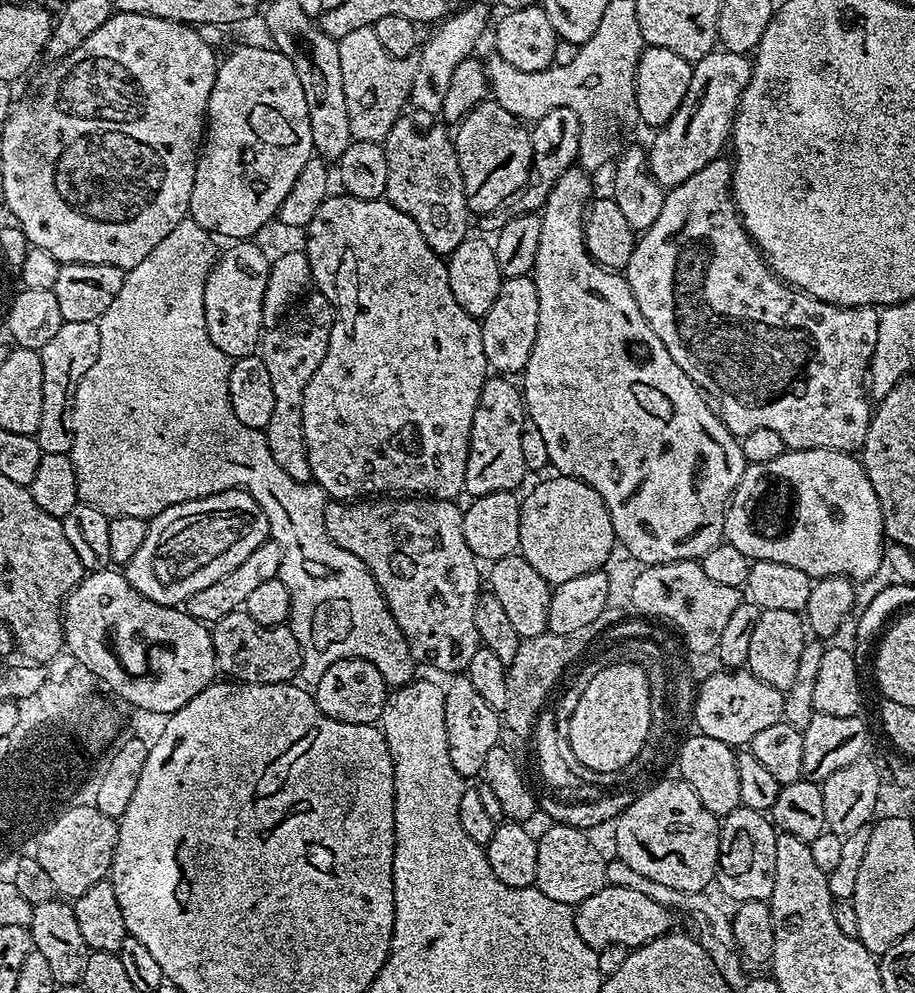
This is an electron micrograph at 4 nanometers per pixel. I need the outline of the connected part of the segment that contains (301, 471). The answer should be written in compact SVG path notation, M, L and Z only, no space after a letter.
M319 290L309 291L306 298L301 299L283 319L263 333L258 345L258 354L262 362L266 362L270 386L274 390L274 411L270 413L270 422L262 431L274 462L278 462L284 473L290 474L290 478L299 484L312 480L302 418L304 391L310 378L314 378L314 370L318 370L318 366L322 366L322 358L326 358L333 319L332 301L327 300Z

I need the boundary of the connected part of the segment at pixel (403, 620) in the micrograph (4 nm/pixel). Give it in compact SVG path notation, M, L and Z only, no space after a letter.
M360 498L355 502L332 502L325 507L324 521L326 522L326 534L330 534L330 538L338 546L342 546L342 550L350 550L350 554L354 554L354 558L361 560L370 570L370 574L374 578L374 582L380 588L380 593L384 595L384 601L388 604L388 609L394 614L394 622L398 622L398 626L402 630L402 634L406 638L406 642L412 651L412 659L417 662L429 660L434 667L440 672L448 672L447 674L460 674L465 671L470 662L470 658L474 658L477 648L481 647L478 638L478 630L474 630L474 606L476 605L476 597L482 591L482 572L480 576L481 565L478 563L476 556L470 550L470 546L466 546L466 538L462 534L462 522L464 514L460 513L458 507L450 500L433 500L431 498Z

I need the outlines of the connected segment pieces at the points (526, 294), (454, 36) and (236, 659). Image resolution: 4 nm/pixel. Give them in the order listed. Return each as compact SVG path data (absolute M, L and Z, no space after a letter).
M531 275L501 279L498 298L494 298L494 306L490 306L488 313L482 317L480 329L482 350L488 359L489 369L500 374L523 373L538 334L538 290Z
M465 3L464 7L435 25L436 33L423 41L418 55L415 57L416 69L414 82L408 95L410 108L417 112L415 123L421 129L433 127L434 118L440 116L442 101L446 98L446 89L450 86L450 74L458 67L458 62L469 59L488 24L488 8L484 4Z
M245 610L226 614L210 628L214 642L216 666L225 677L242 684L287 684L300 674L304 656L294 638L291 627L284 624L274 626L256 622Z

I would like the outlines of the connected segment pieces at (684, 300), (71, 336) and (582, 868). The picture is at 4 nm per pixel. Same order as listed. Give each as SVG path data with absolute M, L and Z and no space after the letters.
M728 158L711 160L709 164L702 166L702 170L698 170L698 174L686 178L686 182L682 182L665 195L662 214L658 214L654 226L647 228L637 239L634 250L630 254L626 279L634 294L634 302L638 302L638 310L642 310L642 318L646 318L650 330L654 330L658 338L662 338L662 346L670 350L670 358L674 358L674 362L682 366L684 373L692 379L697 388L718 405L718 415L733 436L743 438L757 429L771 429L782 438L784 447L788 450L825 448L835 452L859 453L866 442L866 430L870 426L874 411L869 393L866 391L866 381L874 346L878 342L880 313L875 307L839 308L837 304L815 300L810 293L785 284L768 267L768 261L764 259L764 255L760 253L760 249L744 229L744 223L740 220L740 211L736 209L736 201L732 199L732 165L731 159Z
M64 322L58 326L54 338L38 349L42 362L42 418L34 434L43 454L69 454L74 446L74 398L86 370L98 362L102 346L100 325L90 322Z
M552 824L544 833L539 833L538 874L536 887L546 898L554 898L554 902L578 905L590 894L598 894L608 884L606 878L606 856L592 845L592 840L583 828L571 828L565 824Z

